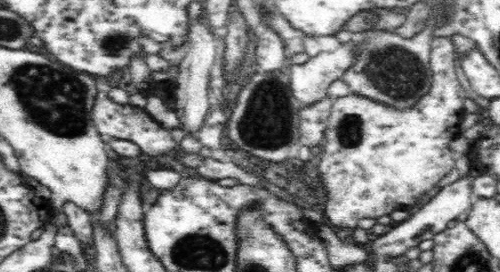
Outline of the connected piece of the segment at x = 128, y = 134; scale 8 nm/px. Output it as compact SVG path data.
M98 91L94 95L91 119L94 122L94 127L103 138L131 141L140 147L145 156L159 158L178 148L176 141L170 137L170 133L162 127L160 122L154 121L154 118L146 113L145 108L138 109L136 106L115 103L104 91Z

